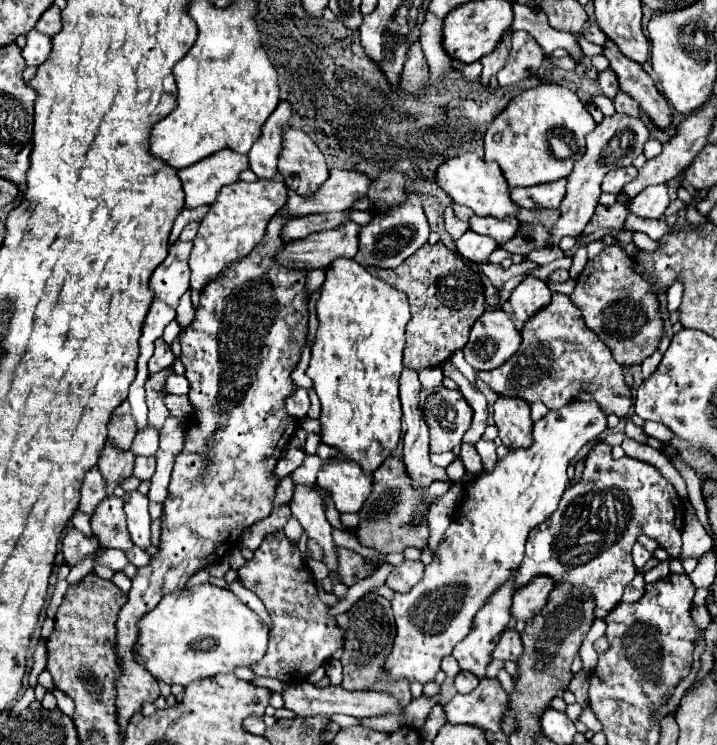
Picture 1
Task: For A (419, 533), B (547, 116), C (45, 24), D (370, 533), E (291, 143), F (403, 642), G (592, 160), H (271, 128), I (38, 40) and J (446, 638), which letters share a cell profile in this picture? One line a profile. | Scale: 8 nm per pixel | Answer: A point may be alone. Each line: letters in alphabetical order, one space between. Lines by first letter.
A D
B
C
E
F J
G
H
I

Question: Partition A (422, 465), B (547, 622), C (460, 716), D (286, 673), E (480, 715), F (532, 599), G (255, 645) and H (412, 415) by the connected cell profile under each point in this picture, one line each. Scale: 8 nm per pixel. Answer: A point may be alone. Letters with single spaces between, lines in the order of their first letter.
A H
B
C E
D
F
G

